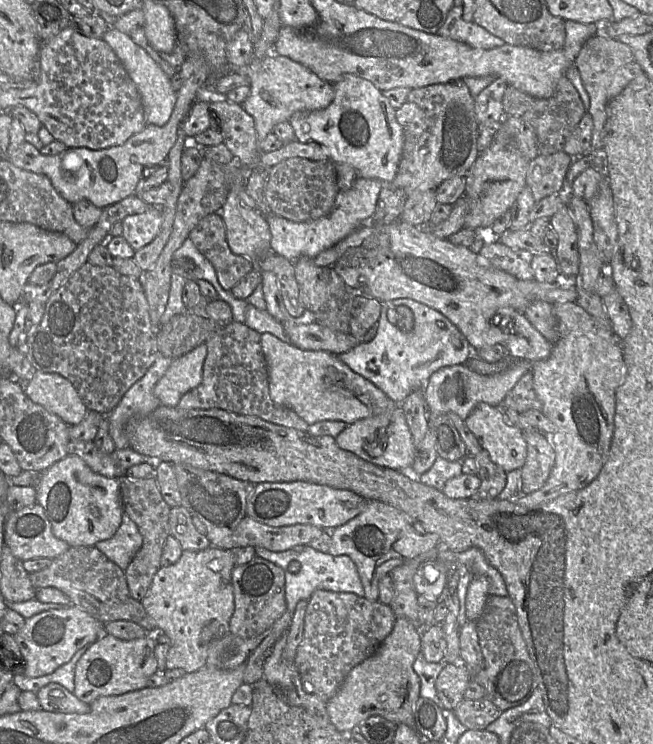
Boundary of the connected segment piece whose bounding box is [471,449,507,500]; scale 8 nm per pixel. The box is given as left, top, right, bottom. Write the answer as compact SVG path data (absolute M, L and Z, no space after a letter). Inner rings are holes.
M481 450L474 456L478 467L481 485L474 497L478 500L491 500L499 496L507 483L507 472L490 458L486 450Z

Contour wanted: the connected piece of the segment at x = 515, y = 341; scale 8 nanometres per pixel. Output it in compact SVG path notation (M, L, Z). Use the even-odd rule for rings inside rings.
M510 307L501 308L499 319L509 316L512 322L508 326L508 339L502 344L513 360L535 362L547 359L552 351L552 343L529 322L525 315Z

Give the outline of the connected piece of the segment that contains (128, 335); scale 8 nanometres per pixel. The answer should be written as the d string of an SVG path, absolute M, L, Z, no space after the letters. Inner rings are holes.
M89 261L44 304L41 322L27 330L25 348L25 355L37 371L57 373L68 379L88 410L102 415L110 414L117 407L125 393L146 374L161 354L140 281L119 273L113 266L97 266Z

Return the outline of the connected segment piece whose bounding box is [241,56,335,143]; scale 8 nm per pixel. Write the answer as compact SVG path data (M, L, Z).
M286 56L257 58L245 69L245 74L250 80L250 94L241 107L254 119L258 143L263 142L275 125L288 122L295 113L325 109L334 99L333 83L320 79Z

